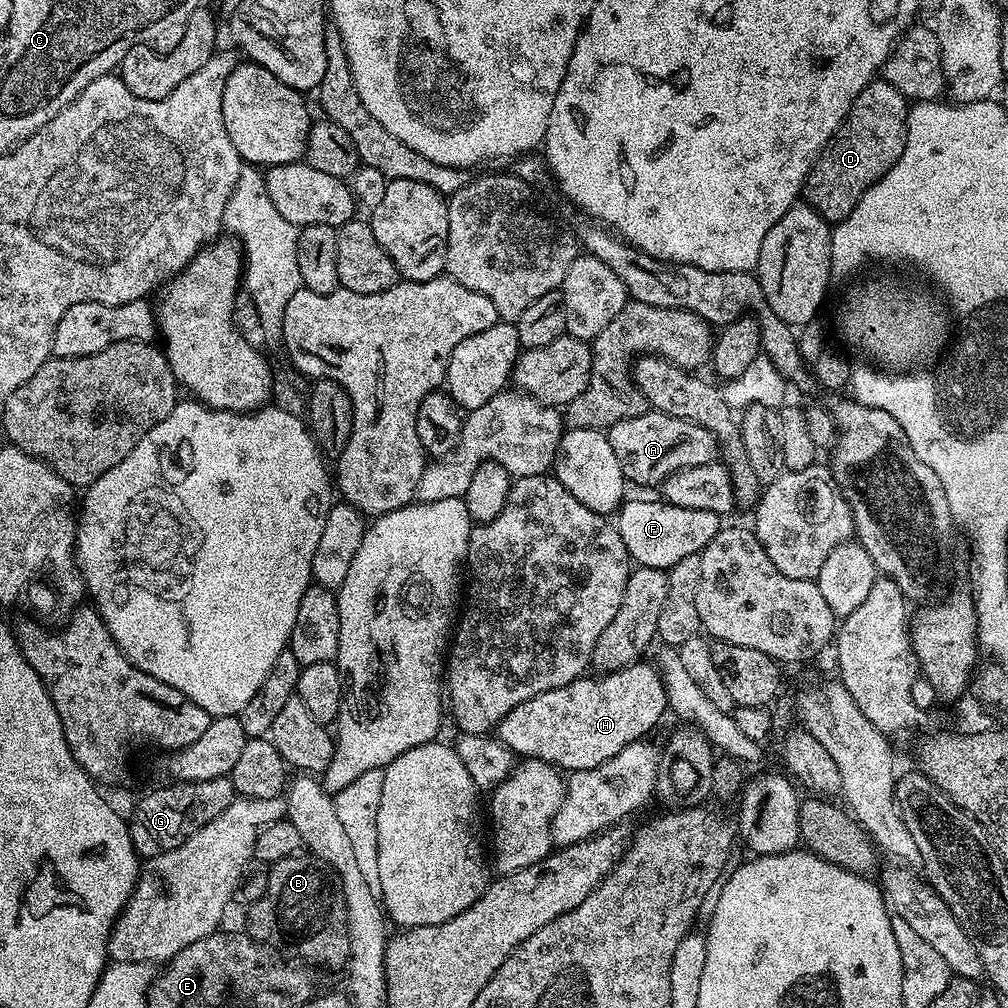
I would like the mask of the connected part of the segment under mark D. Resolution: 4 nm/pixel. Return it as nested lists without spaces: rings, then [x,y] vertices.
[[[873,78],[862,90],[862,94],[854,98],[842,126],[831,136],[828,145],[820,151],[812,168],[808,170],[802,189],[803,199],[823,220],[827,220],[829,225],[835,226],[846,219],[850,210],[858,206],[862,194],[866,194],[866,190],[870,190],[870,186],[877,184],[891,170],[894,162],[902,158],[902,150],[906,146],[908,137],[909,107],[908,97],[894,90],[894,86],[890,86],[890,82],[886,82],[883,78]]]

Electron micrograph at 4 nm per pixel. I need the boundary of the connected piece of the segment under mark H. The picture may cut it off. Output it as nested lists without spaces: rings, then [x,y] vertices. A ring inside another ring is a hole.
[[[637,662],[617,672],[607,674],[585,674],[579,680],[554,690],[546,690],[510,710],[498,725],[498,738],[517,757],[542,760],[555,768],[571,774],[578,770],[590,770],[602,766],[618,750],[626,750],[635,740],[645,739],[648,731],[669,711],[668,698],[660,669],[651,663]]]

